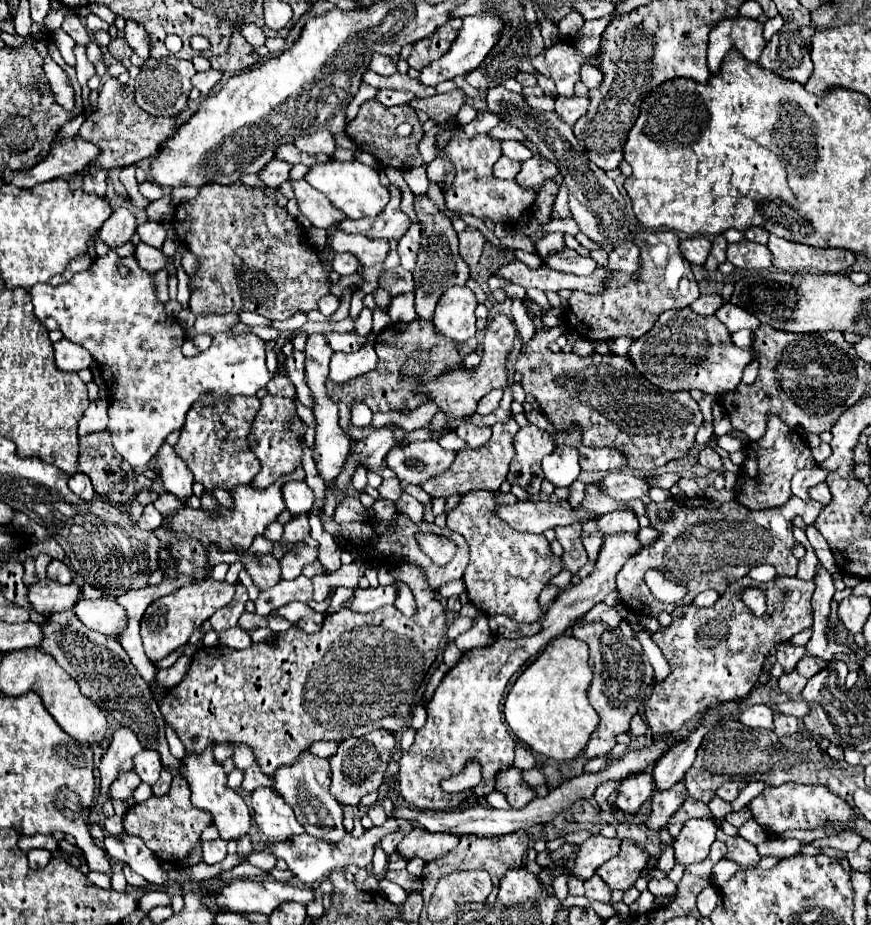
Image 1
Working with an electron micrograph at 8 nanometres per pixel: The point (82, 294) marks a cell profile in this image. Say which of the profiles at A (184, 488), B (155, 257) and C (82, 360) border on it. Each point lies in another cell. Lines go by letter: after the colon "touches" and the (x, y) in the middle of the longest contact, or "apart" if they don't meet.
A: touches (158, 450)
B: touches (141, 266)
C: touches (80, 346)

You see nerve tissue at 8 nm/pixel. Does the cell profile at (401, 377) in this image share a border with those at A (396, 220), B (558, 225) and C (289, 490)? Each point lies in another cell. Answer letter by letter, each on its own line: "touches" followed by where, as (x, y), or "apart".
A: apart
B: apart
C: apart

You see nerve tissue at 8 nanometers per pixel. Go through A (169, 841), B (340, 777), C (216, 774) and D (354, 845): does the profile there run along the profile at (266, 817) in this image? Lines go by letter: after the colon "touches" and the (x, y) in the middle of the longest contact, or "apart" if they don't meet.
A: apart
B: apart
C: touches (251, 813)
D: touches (288, 838)

